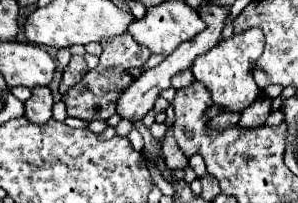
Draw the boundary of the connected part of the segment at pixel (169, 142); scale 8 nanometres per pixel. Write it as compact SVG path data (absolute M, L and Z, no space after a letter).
M171 133L167 135L167 139L163 143L163 159L165 159L165 165L171 171L175 171L175 169L187 169L187 165L189 165L187 157L181 153L181 149L177 147L177 143L175 143L175 139L173 139Z

